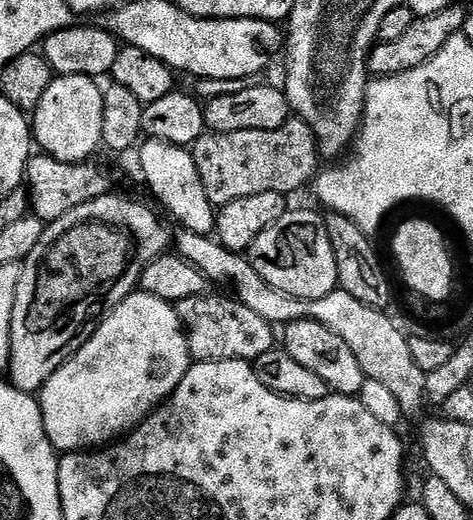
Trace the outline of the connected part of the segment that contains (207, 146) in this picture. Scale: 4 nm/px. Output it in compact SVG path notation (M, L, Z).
M291 118L279 130L206 131L191 145L191 151L203 190L207 190L207 198L217 210L227 206L227 202L235 202L235 198L251 198L251 194L292 194L305 183L308 185L319 172L317 139L311 126L299 118Z

